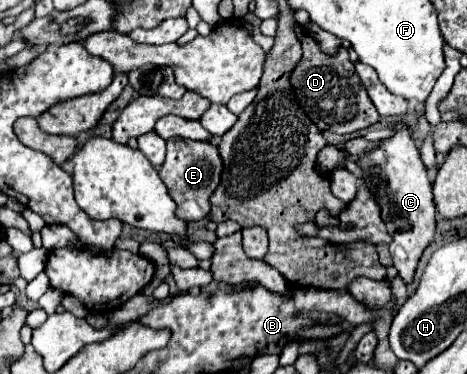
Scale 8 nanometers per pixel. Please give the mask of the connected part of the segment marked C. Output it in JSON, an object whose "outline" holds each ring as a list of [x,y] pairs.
{"outline":[[[404,122],[390,124],[394,130],[392,136],[376,142],[374,148],[366,150],[358,166],[362,168],[362,182],[372,192],[376,204],[380,206],[380,214],[386,230],[392,236],[390,256],[396,266],[400,278],[408,284],[412,282],[416,264],[422,256],[422,250],[434,240],[436,230],[436,208],[432,204],[432,182],[426,176],[426,166],[420,158],[418,148],[412,140],[412,130]]]}

